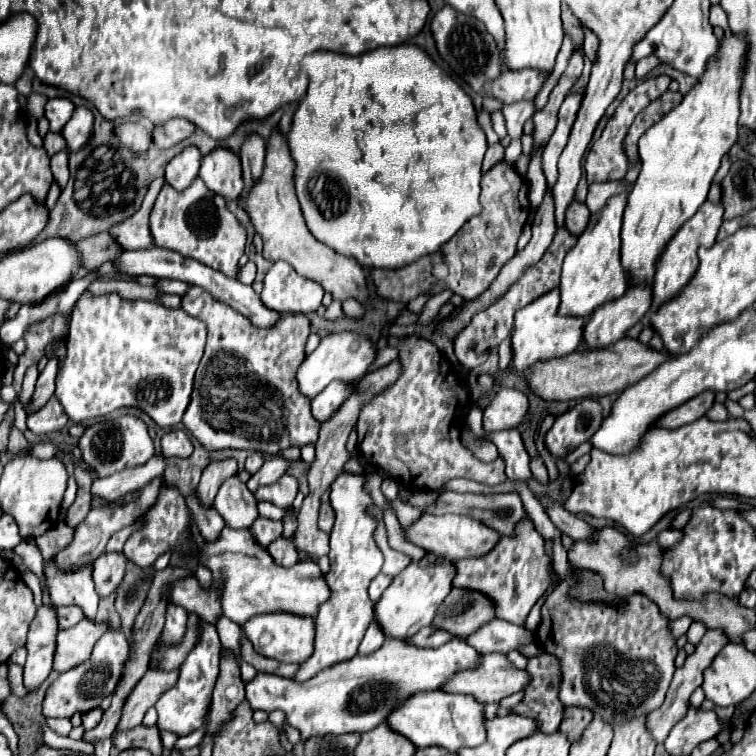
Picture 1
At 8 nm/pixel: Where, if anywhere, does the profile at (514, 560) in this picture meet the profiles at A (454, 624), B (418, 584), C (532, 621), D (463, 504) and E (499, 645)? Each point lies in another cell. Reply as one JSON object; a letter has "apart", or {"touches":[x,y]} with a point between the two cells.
{"A":{"touches":[482,594]},"B":{"touches":[455,574]},"C":{"touches":[531,608]},"D":{"touches":[515,529]},"E":{"touches":[508,621]}}

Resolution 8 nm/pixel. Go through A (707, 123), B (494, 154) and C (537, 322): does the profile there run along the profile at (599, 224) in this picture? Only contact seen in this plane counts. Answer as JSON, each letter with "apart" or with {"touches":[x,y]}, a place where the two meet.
{"A":{"touches":[621,240]},"B":"apart","C":{"touches":[563,314]}}

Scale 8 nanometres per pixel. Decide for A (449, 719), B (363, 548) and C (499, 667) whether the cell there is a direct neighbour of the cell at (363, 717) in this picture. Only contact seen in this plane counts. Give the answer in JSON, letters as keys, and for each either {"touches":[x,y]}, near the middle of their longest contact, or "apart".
{"A":{"touches":[406,699]},"B":{"touches":[324,669]},"C":{"touches":[458,671]}}

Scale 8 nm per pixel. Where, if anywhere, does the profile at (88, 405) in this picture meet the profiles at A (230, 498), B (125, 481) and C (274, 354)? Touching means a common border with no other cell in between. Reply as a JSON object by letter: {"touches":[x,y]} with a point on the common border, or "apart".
{"A":"apart","B":"apart","C":{"touches":[201,356]}}

